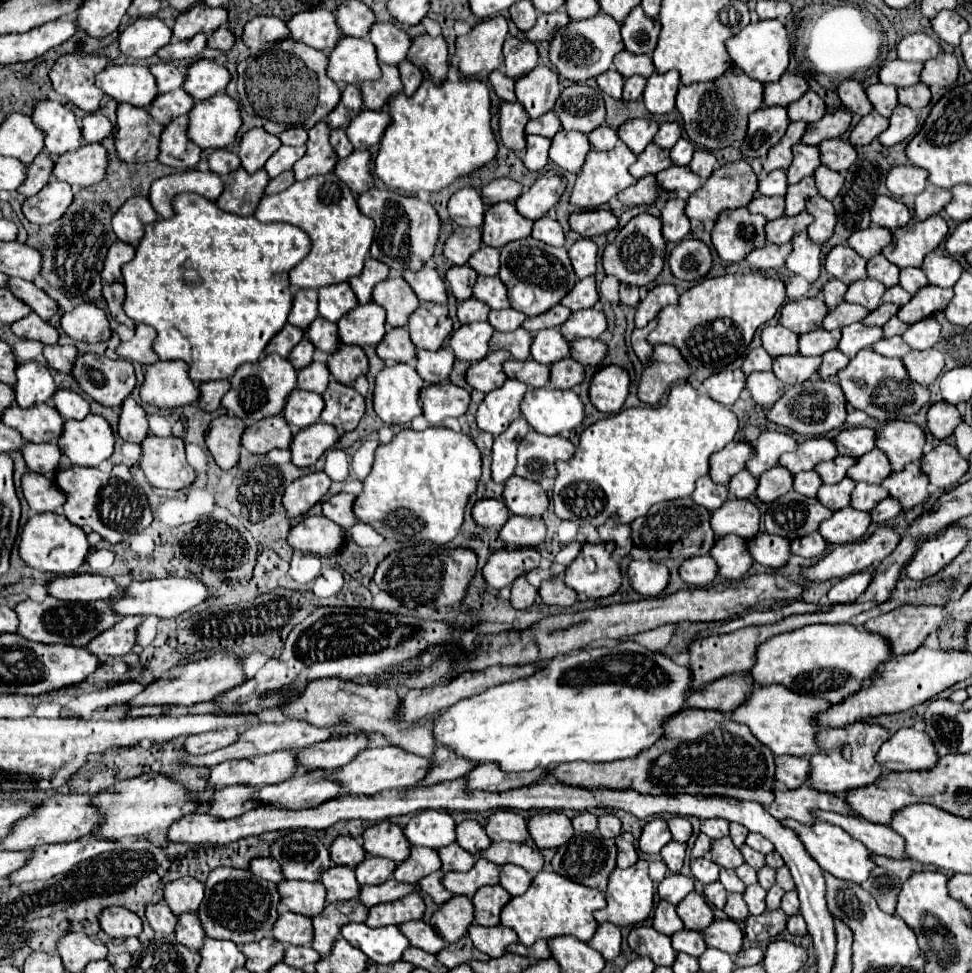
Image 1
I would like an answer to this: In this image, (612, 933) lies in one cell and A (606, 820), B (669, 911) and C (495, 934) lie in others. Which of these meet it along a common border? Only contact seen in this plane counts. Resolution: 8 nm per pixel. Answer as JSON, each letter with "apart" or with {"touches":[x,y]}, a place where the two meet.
{"A":"apart","B":"apart","C":"apart"}

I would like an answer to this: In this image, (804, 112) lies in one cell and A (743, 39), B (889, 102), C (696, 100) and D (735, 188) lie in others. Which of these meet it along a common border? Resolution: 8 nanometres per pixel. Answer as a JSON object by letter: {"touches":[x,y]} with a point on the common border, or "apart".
{"A":"apart","B":"apart","C":"apart","D":"apart"}

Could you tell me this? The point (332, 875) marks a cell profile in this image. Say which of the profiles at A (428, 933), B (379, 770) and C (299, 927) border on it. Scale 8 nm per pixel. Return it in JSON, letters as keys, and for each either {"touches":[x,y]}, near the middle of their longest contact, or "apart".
{"A":"apart","B":"apart","C":"apart"}

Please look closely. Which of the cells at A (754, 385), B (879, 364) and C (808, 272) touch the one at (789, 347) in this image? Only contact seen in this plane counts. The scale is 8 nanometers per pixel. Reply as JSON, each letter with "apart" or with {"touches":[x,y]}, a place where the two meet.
{"A":"apart","B":"apart","C":"apart"}

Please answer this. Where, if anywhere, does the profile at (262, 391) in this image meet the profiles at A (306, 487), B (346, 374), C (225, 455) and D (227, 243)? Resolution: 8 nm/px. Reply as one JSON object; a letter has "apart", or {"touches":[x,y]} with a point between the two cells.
{"A":"apart","B":"apart","C":{"touches":[237,417]},"D":{"touches":[244,363]}}

